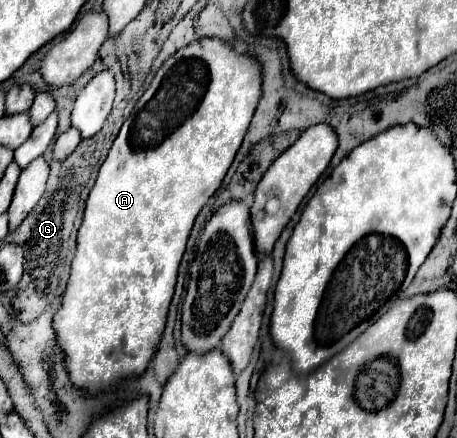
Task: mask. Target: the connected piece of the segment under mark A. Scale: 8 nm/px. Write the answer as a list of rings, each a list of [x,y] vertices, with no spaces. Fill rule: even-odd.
[[[200,39],[200,41],[192,43],[190,47],[180,49],[168,61],[164,61],[164,65],[158,69],[156,77],[152,79],[150,87],[144,91],[144,95],[136,103],[132,115],[124,121],[106,161],[102,163],[102,167],[98,171],[98,179],[88,195],[84,219],[78,229],[78,241],[76,241],[76,253],[74,253],[72,267],[70,267],[70,277],[68,277],[64,295],[62,295],[60,309],[56,311],[54,323],[52,323],[52,329],[56,333],[56,345],[64,353],[64,369],[68,369],[68,379],[72,381],[72,385],[76,389],[84,389],[84,393],[104,393],[106,389],[122,383],[124,379],[140,377],[148,369],[150,361],[154,359],[154,355],[158,351],[158,345],[160,345],[166,321],[168,321],[168,307],[170,307],[170,301],[174,295],[180,259],[186,251],[186,241],[188,241],[190,229],[194,225],[194,219],[200,213],[200,209],[206,205],[206,201],[216,193],[226,171],[230,169],[234,155],[240,149],[244,133],[250,125],[254,109],[258,105],[258,99],[260,99],[260,65],[250,57],[236,55],[228,45],[224,45],[218,39]]]

